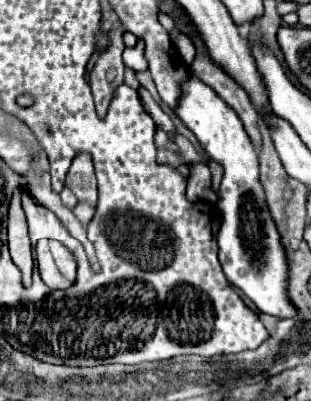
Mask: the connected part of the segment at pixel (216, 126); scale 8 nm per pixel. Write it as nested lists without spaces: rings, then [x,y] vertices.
[[[194,73],[182,81],[176,115],[198,137],[204,151],[224,167],[218,201],[222,213],[218,257],[226,277],[256,305],[258,311],[274,317],[294,317],[294,305],[286,299],[286,253],[260,189],[258,153],[254,151],[240,117]]]

